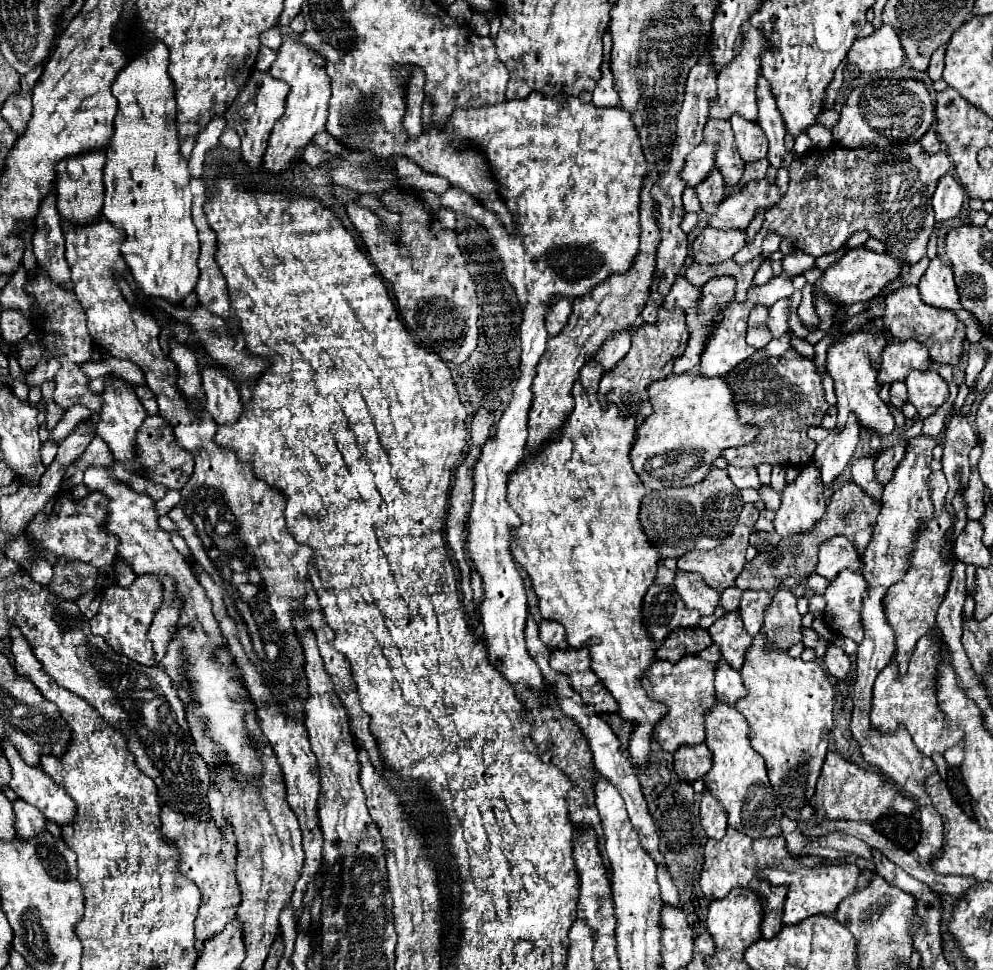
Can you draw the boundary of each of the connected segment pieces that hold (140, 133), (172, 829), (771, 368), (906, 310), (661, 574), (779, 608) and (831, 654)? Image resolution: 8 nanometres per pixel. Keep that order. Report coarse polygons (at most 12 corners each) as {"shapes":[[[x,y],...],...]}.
{"shapes":[[[169,49],[117,75],[103,215],[161,329],[199,239]],[[167,805],[161,831],[201,891],[195,937],[235,919],[233,831]],[[755,353],[721,379],[751,445],[729,465],[803,467],[829,407],[813,359]],[[915,285],[887,295],[885,327],[937,363],[959,361],[965,329]],[[659,563],[655,583],[671,585],[675,573]],[[775,589],[763,631],[779,649],[801,641],[801,615],[789,589]],[[827,645],[823,661],[831,675],[843,679],[851,667],[843,649]]]}

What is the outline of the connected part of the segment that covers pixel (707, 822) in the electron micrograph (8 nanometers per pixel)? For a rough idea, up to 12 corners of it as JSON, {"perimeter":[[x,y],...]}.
{"perimeter":[[711,795],[701,799],[701,825],[719,841],[727,829],[725,811]]}

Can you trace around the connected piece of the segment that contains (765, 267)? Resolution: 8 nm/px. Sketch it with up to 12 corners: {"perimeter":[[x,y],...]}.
{"perimeter":[[771,259],[759,265],[753,283],[761,285],[773,277]]}

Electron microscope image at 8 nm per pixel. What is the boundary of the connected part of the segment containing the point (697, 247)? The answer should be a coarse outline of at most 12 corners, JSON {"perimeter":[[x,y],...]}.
{"perimeter":[[705,227],[695,237],[695,263],[723,263],[745,247],[739,229]]}

